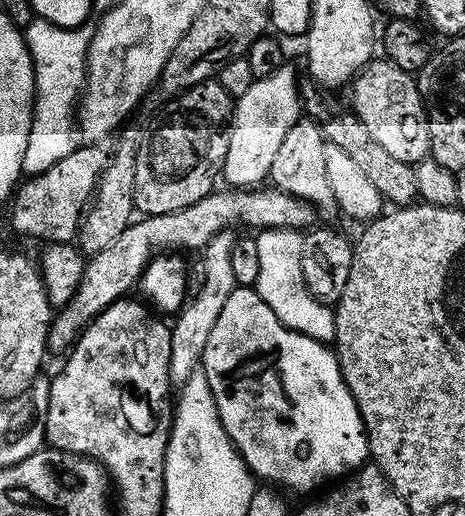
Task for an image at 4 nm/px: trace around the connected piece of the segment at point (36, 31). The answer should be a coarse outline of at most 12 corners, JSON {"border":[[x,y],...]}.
{"border":[[34,19],[31,135],[22,174],[71,155],[89,23]]}

